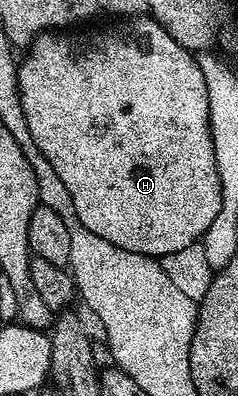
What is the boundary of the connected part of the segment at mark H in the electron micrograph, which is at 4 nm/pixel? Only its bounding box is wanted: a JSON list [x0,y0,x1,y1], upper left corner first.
[18,18,222,258]

